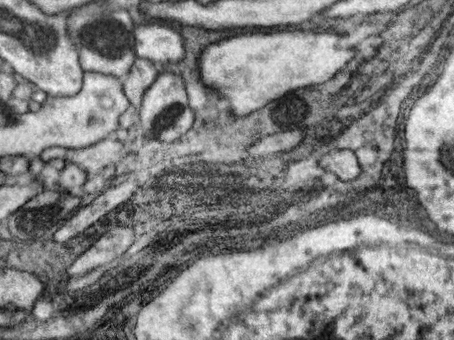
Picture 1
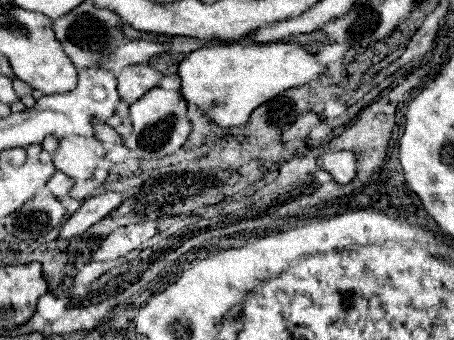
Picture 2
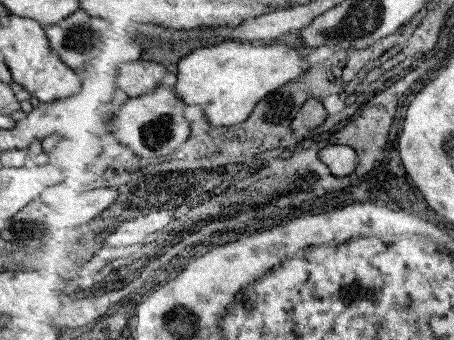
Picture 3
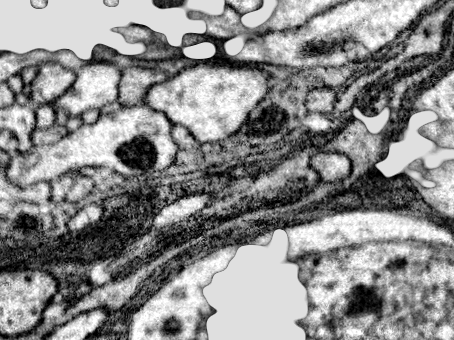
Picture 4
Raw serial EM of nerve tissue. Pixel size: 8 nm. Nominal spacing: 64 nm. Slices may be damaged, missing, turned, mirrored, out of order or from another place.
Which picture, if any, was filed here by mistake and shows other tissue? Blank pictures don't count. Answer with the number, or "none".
none

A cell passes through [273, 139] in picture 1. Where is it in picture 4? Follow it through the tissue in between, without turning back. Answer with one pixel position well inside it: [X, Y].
[322, 100]

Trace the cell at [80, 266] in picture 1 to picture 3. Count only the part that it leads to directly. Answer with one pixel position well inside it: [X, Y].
[131, 233]

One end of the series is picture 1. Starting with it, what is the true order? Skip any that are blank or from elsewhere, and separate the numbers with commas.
1, 2, 3, 4

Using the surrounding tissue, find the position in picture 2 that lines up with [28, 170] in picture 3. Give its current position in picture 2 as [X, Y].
[30, 164]

